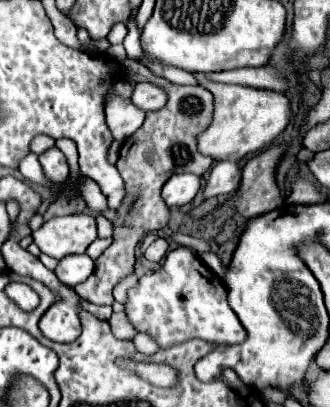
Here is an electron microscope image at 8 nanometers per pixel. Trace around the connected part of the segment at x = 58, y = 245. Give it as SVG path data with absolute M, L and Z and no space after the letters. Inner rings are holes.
M90 214L52 218L32 232L34 244L48 256L60 260L68 254L84 254L98 238L96 220Z

